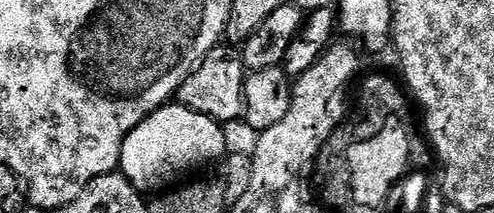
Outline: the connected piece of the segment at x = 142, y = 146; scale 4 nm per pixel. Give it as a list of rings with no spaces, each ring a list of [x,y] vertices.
[[[165,105],[148,115],[127,135],[122,145],[119,170],[141,193],[160,193],[175,184],[179,175],[203,163],[223,160],[229,150],[225,128],[217,119],[191,111],[189,107]]]

